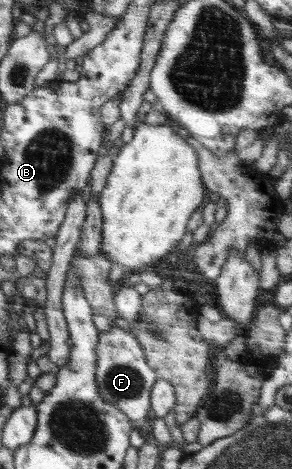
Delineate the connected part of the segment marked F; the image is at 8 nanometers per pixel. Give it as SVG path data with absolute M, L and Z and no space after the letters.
M114 325L107 332L99 332L99 343L95 349L98 357L96 380L99 383L99 393L104 401L111 402L131 418L132 423L142 423L148 419L148 405L151 402L150 389L158 380L155 370L148 365L145 351L140 341L132 333Z

